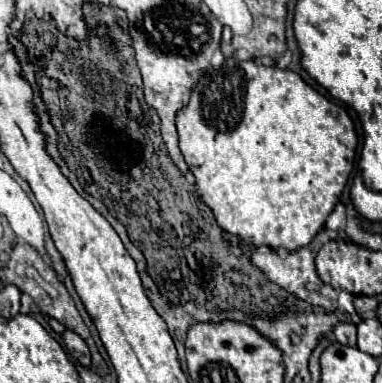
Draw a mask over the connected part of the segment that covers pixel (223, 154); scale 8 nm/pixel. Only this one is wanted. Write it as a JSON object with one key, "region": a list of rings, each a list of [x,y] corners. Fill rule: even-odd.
{"region":[[[236,56],[226,58],[220,68],[206,70],[204,78],[192,90],[188,104],[182,106],[182,110],[178,110],[176,126],[178,126],[178,136],[180,136],[180,150],[184,154],[184,160],[190,168],[190,172],[196,176],[196,186],[198,186],[200,198],[212,208],[218,224],[226,232],[236,234],[240,240],[252,242],[254,246],[268,246],[268,248],[282,246],[286,250],[298,250],[302,246],[310,244],[310,240],[318,234],[318,230],[322,230],[328,214],[334,210],[334,204],[346,186],[348,174],[354,166],[358,144],[356,130],[348,112],[342,106],[328,100],[326,96],[322,96],[316,88],[308,86],[300,74],[296,74],[292,70],[280,70],[278,66],[262,66],[254,60],[240,60]]]}

